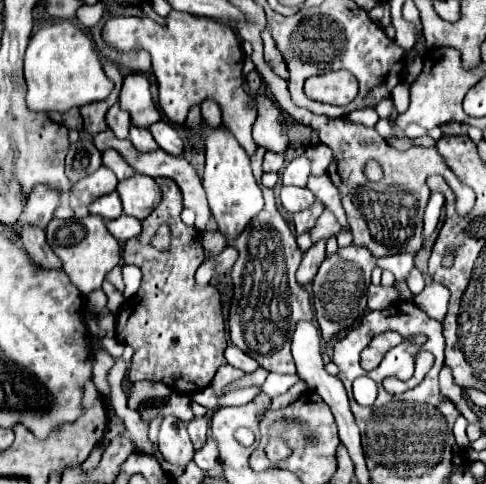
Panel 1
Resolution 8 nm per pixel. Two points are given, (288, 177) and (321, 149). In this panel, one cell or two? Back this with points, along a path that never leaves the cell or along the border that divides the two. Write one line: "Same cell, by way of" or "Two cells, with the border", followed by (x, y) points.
Two cells, with the border (304, 154), (307, 155), (312, 161), (312, 176)

